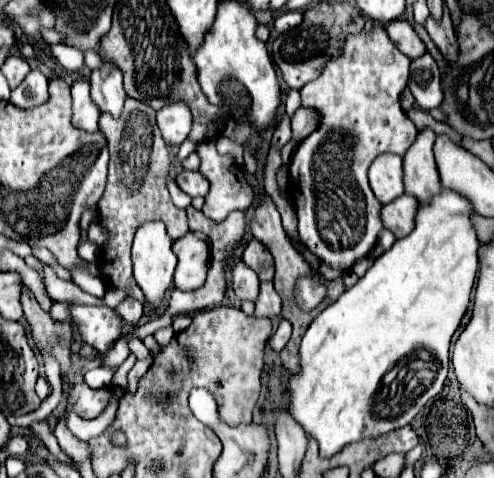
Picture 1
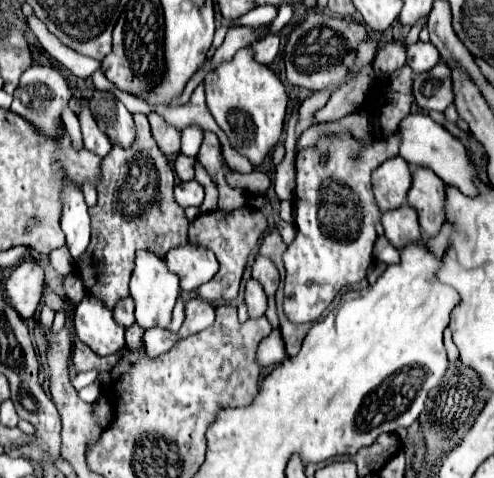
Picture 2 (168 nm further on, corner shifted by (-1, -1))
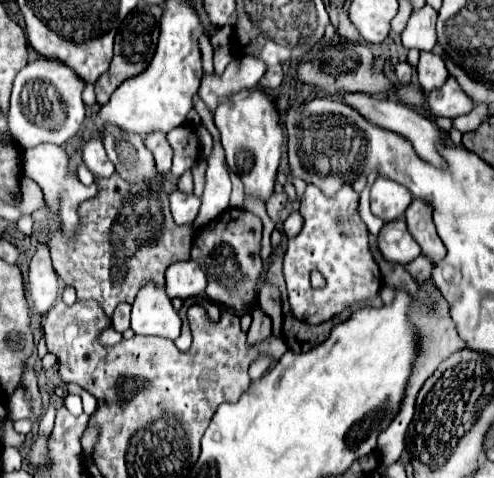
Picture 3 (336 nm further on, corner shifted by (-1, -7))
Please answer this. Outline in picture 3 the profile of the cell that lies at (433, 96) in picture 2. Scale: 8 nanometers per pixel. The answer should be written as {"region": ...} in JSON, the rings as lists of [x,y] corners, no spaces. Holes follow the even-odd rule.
{"region":[[[449,76],[441,88],[429,92],[427,102],[433,116],[445,116],[445,118],[457,118],[469,114],[475,106],[475,102],[461,90],[461,86],[453,76]]]}

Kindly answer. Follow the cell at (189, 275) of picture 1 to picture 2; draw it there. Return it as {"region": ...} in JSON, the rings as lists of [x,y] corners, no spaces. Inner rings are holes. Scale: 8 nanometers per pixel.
{"region":[[[191,242],[187,246],[177,246],[169,250],[165,262],[169,270],[179,276],[181,290],[185,292],[191,292],[201,284],[209,282],[219,268],[217,258],[215,254],[211,254],[211,250]]]}

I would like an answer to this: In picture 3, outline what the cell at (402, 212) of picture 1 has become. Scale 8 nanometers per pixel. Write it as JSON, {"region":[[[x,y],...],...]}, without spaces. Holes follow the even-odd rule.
{"region":[[[401,218],[387,222],[381,228],[377,236],[377,246],[385,260],[397,262],[397,264],[409,264],[411,260],[415,260],[415,256],[421,254],[419,244],[413,240],[413,236],[407,230],[405,220]]]}

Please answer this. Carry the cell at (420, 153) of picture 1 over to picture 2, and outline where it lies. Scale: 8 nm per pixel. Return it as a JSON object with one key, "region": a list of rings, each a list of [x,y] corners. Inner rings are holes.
{"region":[[[413,168],[413,184],[407,202],[419,212],[419,224],[425,234],[435,236],[445,222],[445,184],[429,168]]]}

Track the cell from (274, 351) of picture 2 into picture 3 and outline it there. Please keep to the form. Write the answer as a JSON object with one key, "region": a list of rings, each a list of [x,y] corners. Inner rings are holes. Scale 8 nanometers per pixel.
{"region":[[[259,356],[259,358],[251,364],[251,368],[249,368],[249,376],[251,376],[251,380],[261,378],[261,376],[269,370],[269,366],[271,366],[271,358],[269,358],[269,356]]]}

